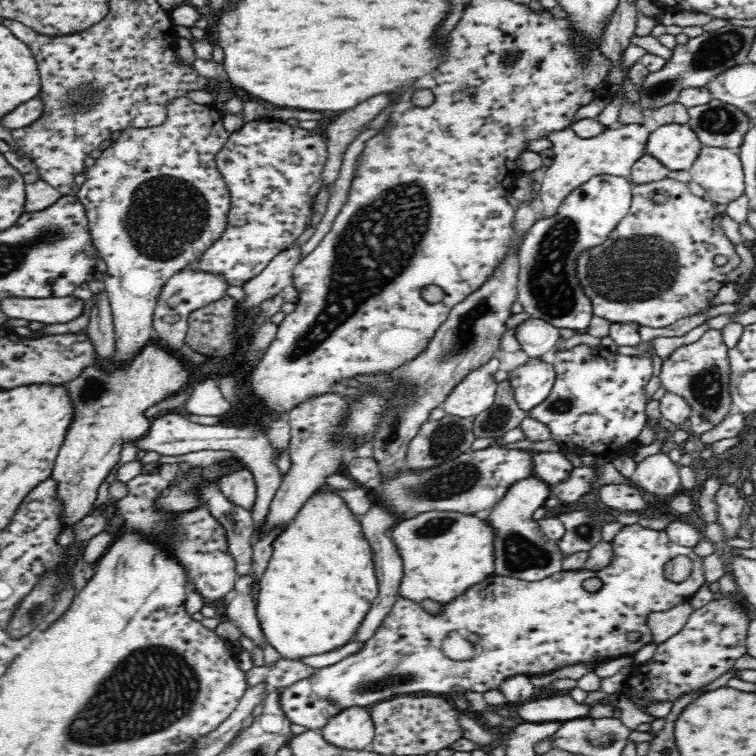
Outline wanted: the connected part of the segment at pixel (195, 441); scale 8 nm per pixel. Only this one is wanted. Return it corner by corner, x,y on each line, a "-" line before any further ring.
165,413
151,423
148,433
132,443
136,451
156,450
156,452
168,454
168,456
180,456
180,454
188,454
188,452
200,452
200,450
231,450
234,457
251,470
256,481
255,504
251,508
252,544
259,539
264,526
266,526
266,518
268,518
266,514
270,512
270,502
272,502
275,491
285,476
284,472
280,471
278,465
274,463
273,453
275,449
272,447
265,430
261,428
227,428
224,425
202,426
202,424
196,424
188,418
184,418
182,414

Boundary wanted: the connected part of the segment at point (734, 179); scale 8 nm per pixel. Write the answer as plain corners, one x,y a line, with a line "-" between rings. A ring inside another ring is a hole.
702,147
689,170
692,181
705,190
706,199
717,204
728,204
745,192
745,174
738,151
728,148

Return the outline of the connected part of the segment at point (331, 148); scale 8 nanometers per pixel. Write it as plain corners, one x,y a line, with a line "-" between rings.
376,96
356,106
354,110
342,113
327,126
328,160
322,172
322,184
330,183
332,188
333,182
338,178
342,155
347,146
360,134
362,126
369,123
382,108
386,108
386,104
388,104
388,96

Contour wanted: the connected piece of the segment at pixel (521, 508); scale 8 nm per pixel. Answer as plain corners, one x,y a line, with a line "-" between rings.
533,474
526,478
515,480
506,491
504,498
482,515
486,526
493,532
493,574
510,576
518,580
534,582
562,571
562,560
565,555
548,538
534,519
534,512
545,507
545,502
551,497
550,485

